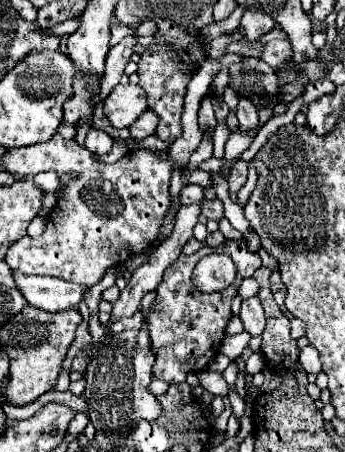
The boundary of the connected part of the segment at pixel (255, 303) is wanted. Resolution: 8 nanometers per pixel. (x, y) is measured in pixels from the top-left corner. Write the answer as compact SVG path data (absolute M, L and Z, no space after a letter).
M251 296L251 298L243 300L241 314L239 314L239 318L243 320L245 330L251 336L261 336L263 334L263 328L265 328L265 312L263 312L261 300L257 300L257 298L259 296Z

